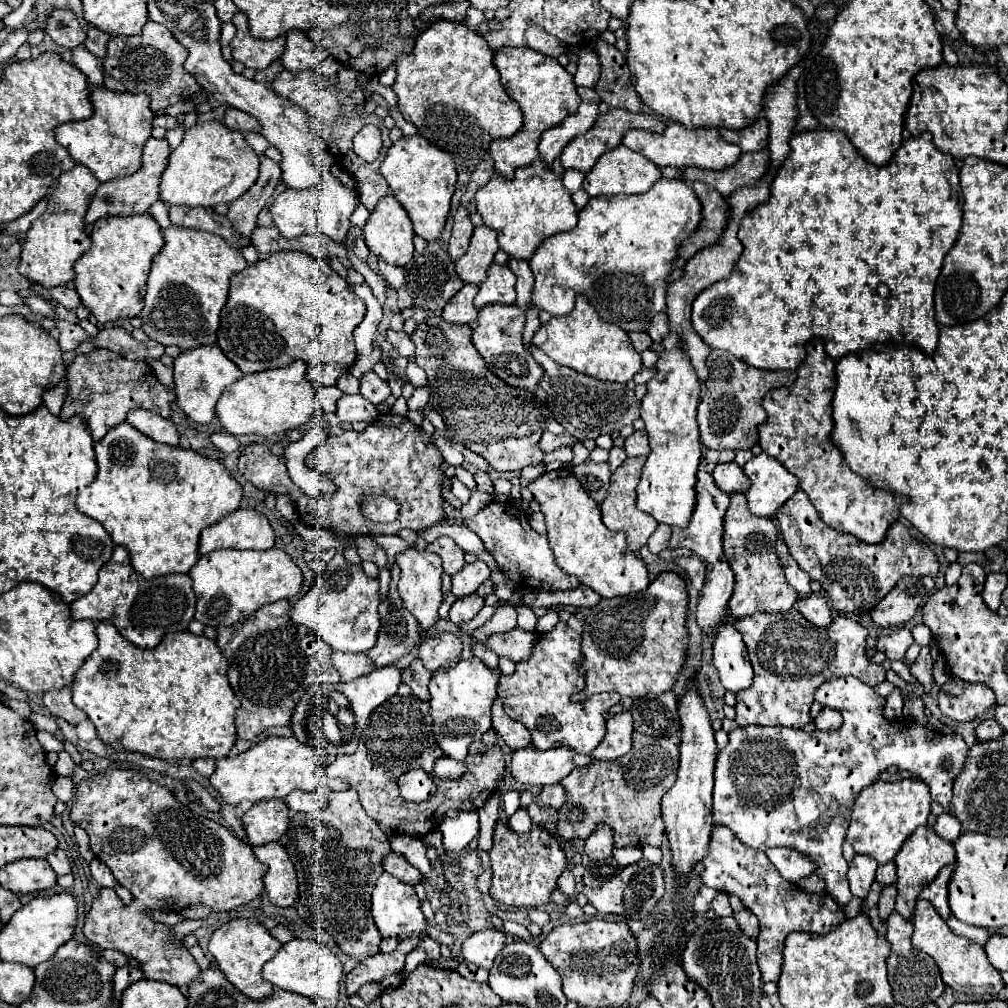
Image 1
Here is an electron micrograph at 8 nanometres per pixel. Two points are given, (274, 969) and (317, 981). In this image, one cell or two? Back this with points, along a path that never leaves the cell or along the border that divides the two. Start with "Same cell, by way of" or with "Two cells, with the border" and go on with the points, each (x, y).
Same cell, by way of (300, 982)

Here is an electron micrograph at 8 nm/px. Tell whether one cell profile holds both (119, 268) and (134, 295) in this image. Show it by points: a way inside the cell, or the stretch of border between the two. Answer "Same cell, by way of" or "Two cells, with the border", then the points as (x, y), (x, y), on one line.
Same cell, by way of (124, 281)

